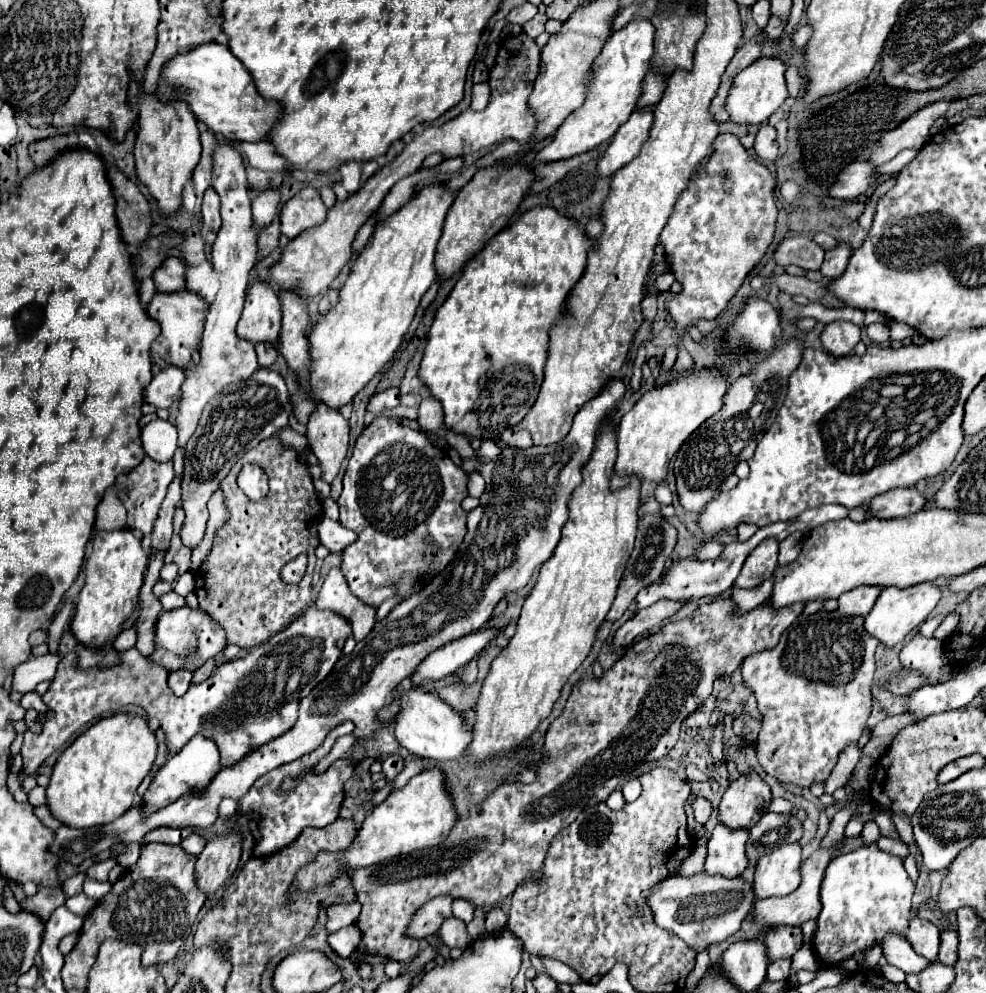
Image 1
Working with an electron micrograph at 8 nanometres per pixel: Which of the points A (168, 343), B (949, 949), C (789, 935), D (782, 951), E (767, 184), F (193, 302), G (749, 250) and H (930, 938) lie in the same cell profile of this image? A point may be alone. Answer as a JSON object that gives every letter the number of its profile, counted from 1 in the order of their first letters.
{"A":1,"B":2,"C":3,"D":3,"E":4,"F":1,"G":4,"H":5}

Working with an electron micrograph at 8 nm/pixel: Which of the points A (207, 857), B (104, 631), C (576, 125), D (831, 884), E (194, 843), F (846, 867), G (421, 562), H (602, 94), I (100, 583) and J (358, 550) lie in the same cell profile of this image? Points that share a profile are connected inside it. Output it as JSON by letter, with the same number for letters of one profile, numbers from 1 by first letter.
{"A":1,"B":2,"C":3,"D":4,"E":5,"F":4,"G":6,"H":3,"I":2,"J":6}

